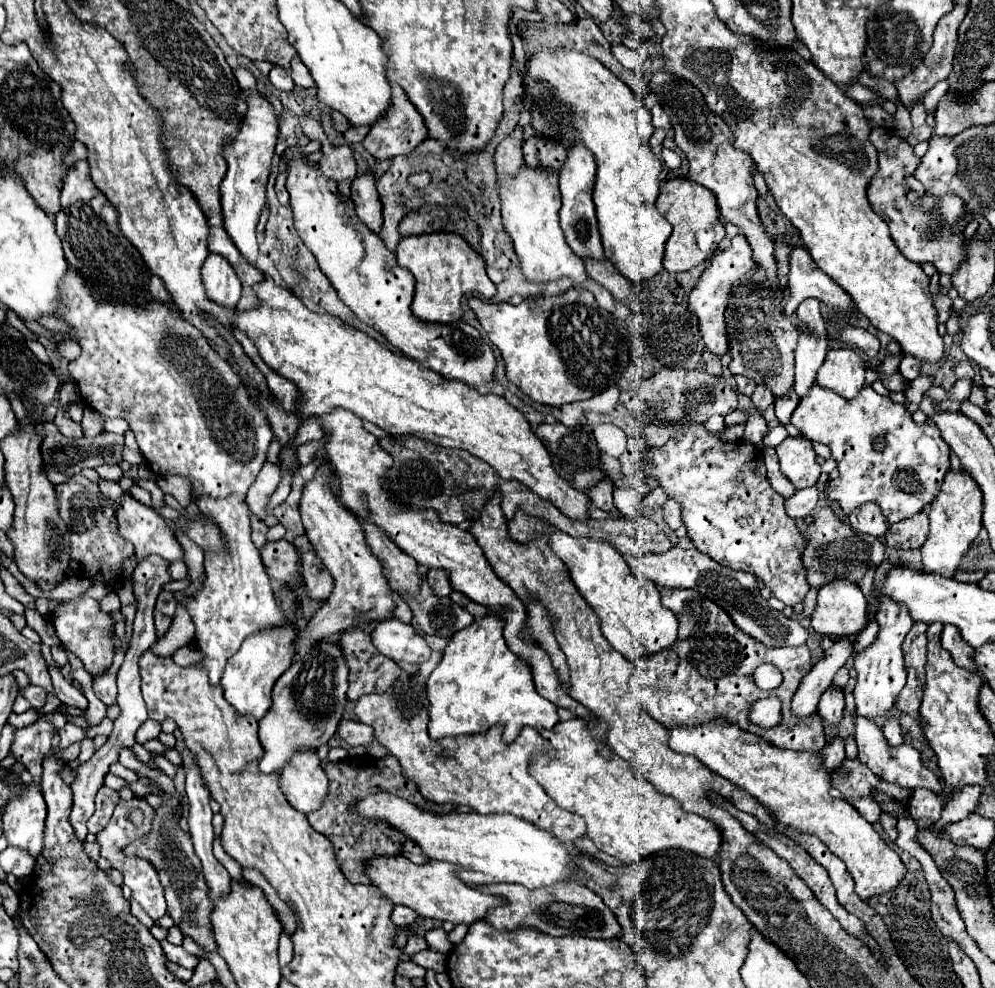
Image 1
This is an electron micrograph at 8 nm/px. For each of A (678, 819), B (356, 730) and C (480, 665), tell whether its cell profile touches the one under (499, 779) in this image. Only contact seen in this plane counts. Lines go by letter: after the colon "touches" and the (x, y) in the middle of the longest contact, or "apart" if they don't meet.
A: touches (554, 800)
B: touches (371, 729)
C: touches (471, 734)

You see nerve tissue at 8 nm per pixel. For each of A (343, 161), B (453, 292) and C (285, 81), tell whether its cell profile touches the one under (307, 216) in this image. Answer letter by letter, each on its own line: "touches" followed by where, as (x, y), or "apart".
A: touches (325, 176)
B: touches (413, 296)
C: apart

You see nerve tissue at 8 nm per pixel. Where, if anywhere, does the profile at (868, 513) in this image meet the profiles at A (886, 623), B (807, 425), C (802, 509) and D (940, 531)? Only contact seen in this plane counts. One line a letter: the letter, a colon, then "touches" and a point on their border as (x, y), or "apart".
A: apart
B: touches (877, 504)
C: apart
D: apart

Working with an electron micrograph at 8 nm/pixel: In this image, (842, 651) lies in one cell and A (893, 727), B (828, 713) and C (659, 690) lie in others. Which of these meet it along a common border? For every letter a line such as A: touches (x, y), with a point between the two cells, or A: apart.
A: apart
B: touches (819, 698)
C: touches (794, 694)

